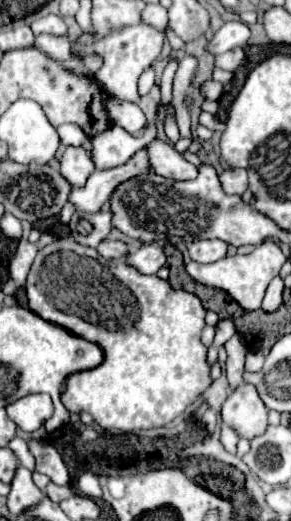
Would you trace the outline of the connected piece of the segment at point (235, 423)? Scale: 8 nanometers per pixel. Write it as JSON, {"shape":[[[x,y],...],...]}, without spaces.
{"shape":[[[253,384],[237,386],[221,408],[223,422],[237,430],[239,436],[255,438],[261,436],[267,428],[267,406],[257,394]]]}

